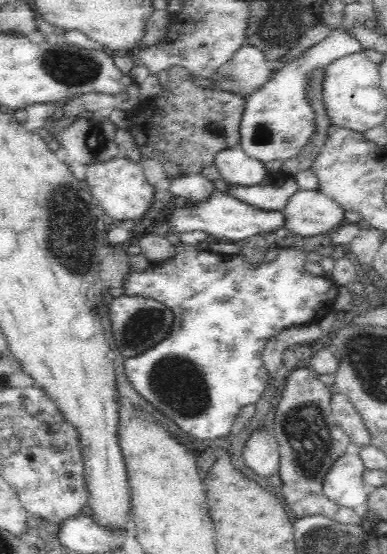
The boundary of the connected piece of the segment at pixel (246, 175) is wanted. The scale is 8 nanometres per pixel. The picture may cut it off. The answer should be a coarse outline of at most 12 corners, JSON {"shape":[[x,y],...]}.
{"shape":[[241,146],[220,151],[214,165],[228,184],[258,185],[266,162]]}

